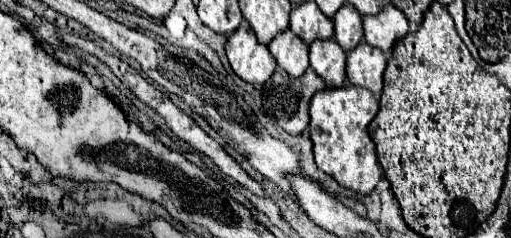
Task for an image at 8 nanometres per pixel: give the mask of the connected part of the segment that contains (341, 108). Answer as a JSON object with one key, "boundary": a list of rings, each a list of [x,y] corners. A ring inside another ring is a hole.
{"boundary":[[[346,85],[340,89],[324,89],[316,93],[310,101],[310,139],[314,143],[314,157],[316,157],[318,169],[334,177],[342,187],[362,195],[372,193],[376,183],[382,179],[382,167],[378,163],[374,143],[368,135],[368,123],[374,119],[376,113],[378,113],[378,97],[370,93],[368,89],[362,89],[356,85]]]}

